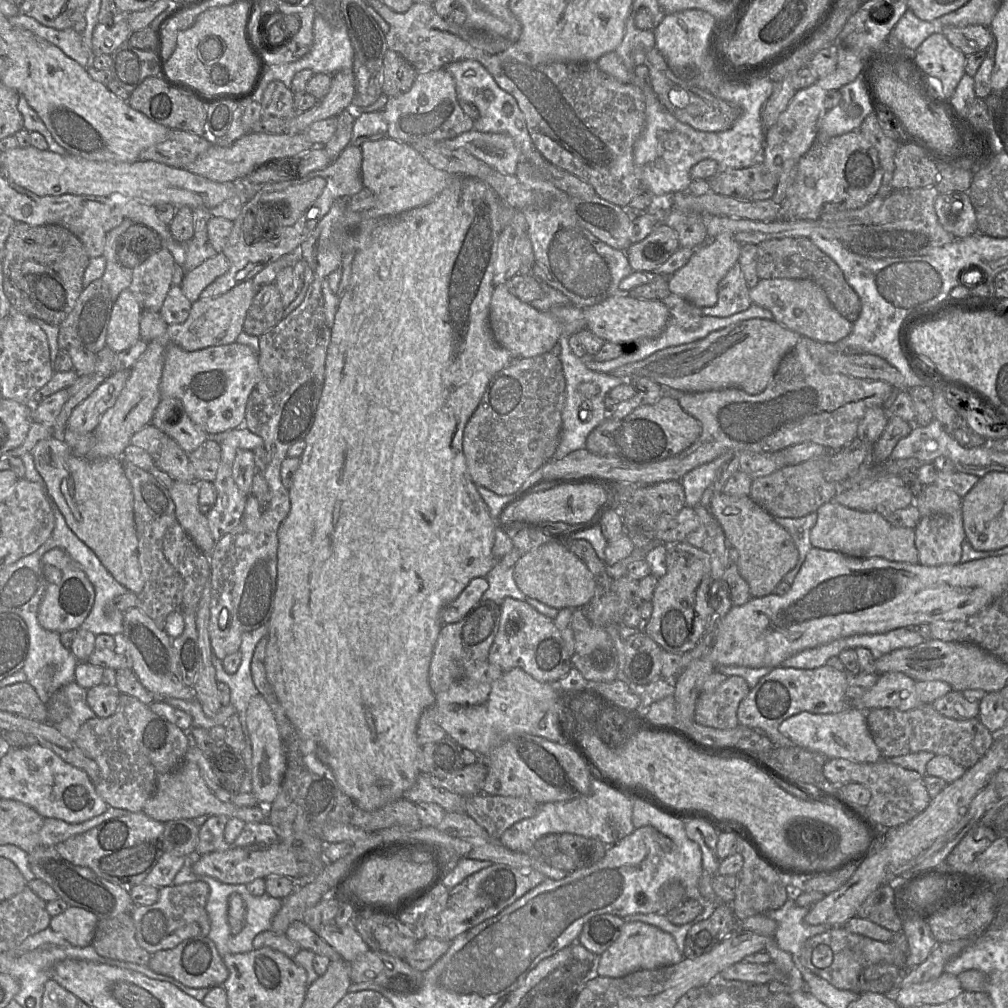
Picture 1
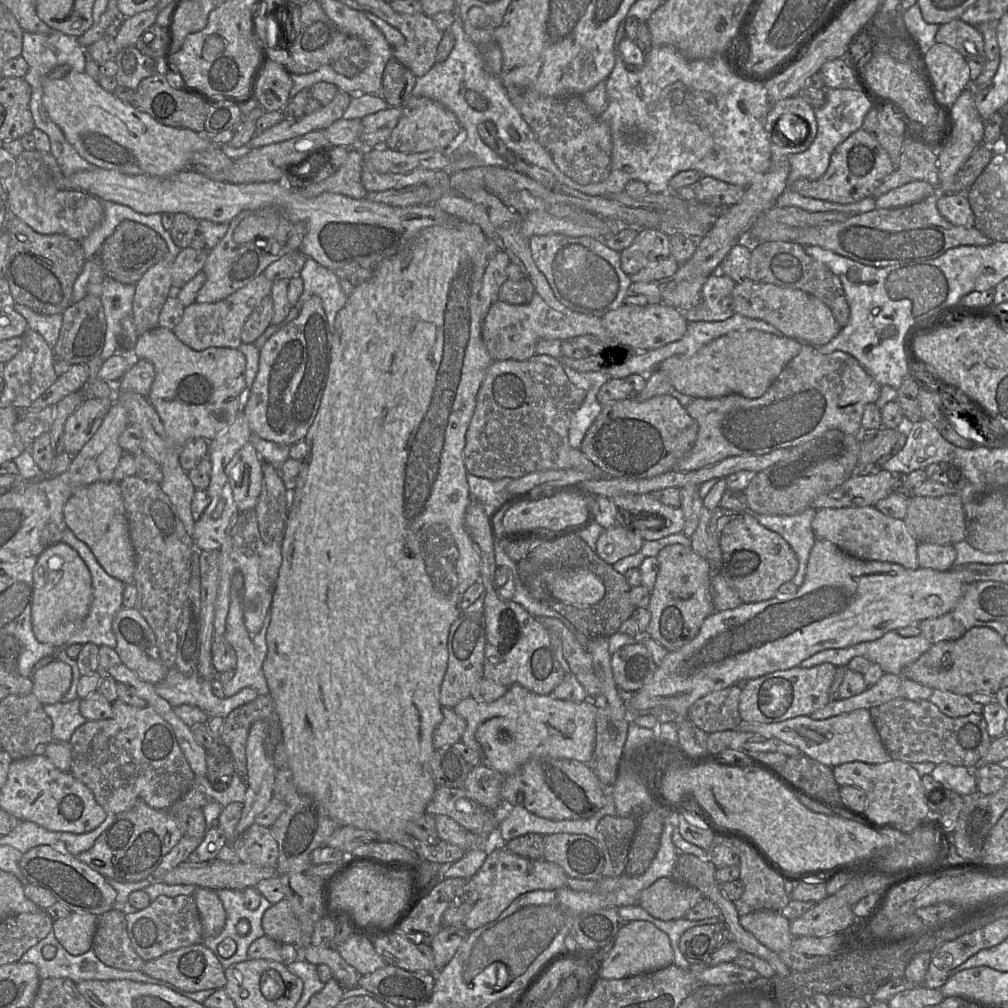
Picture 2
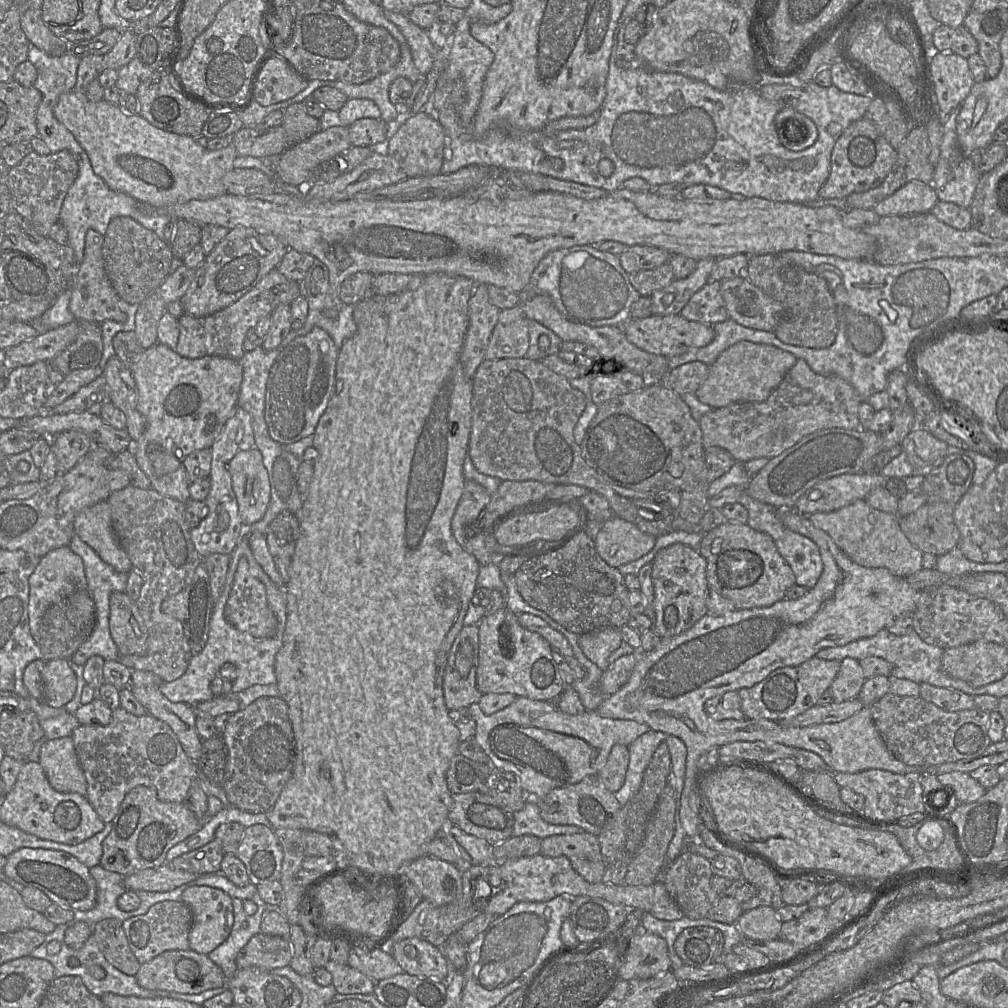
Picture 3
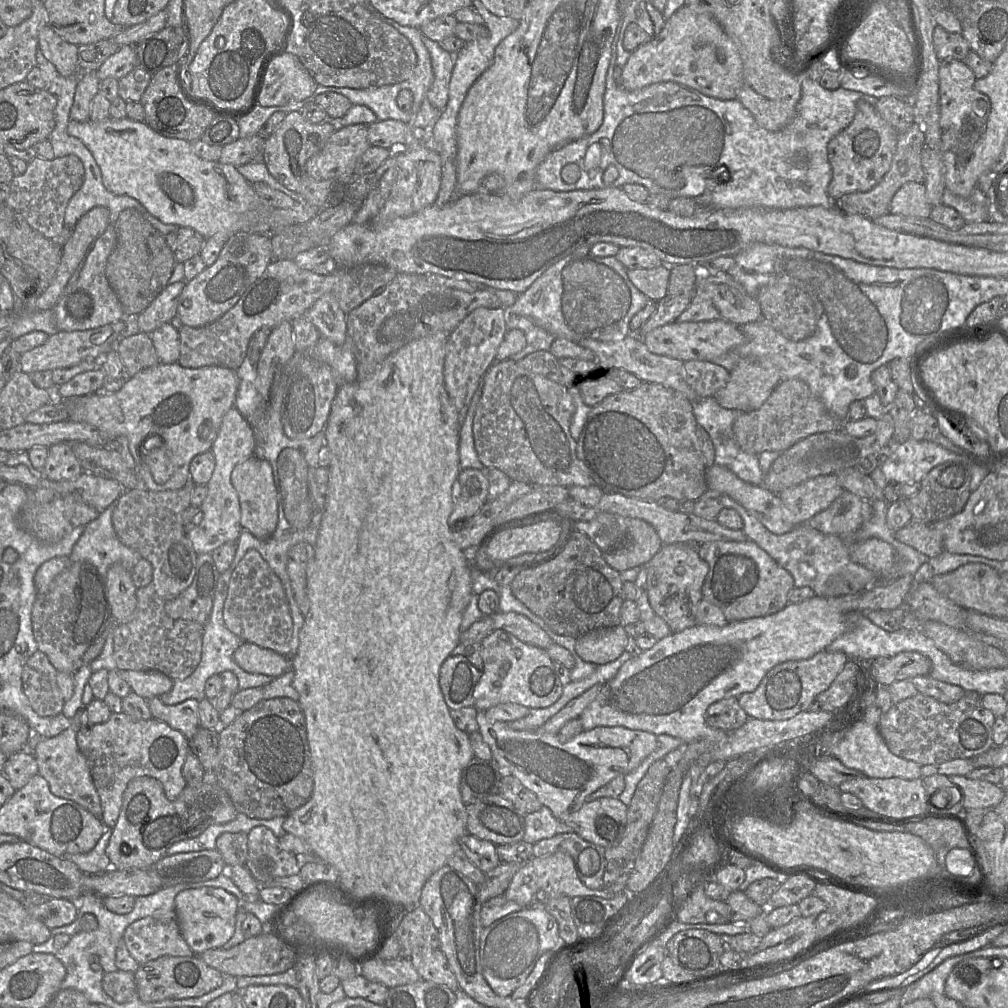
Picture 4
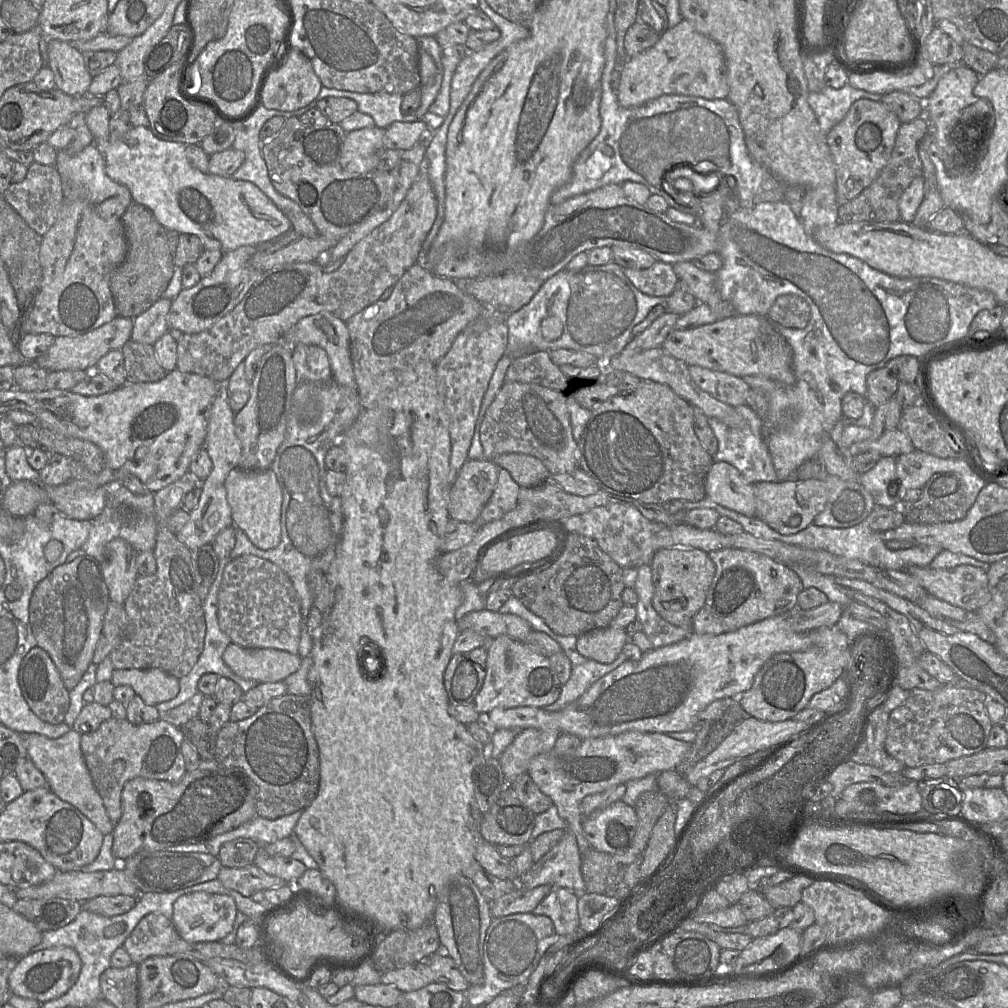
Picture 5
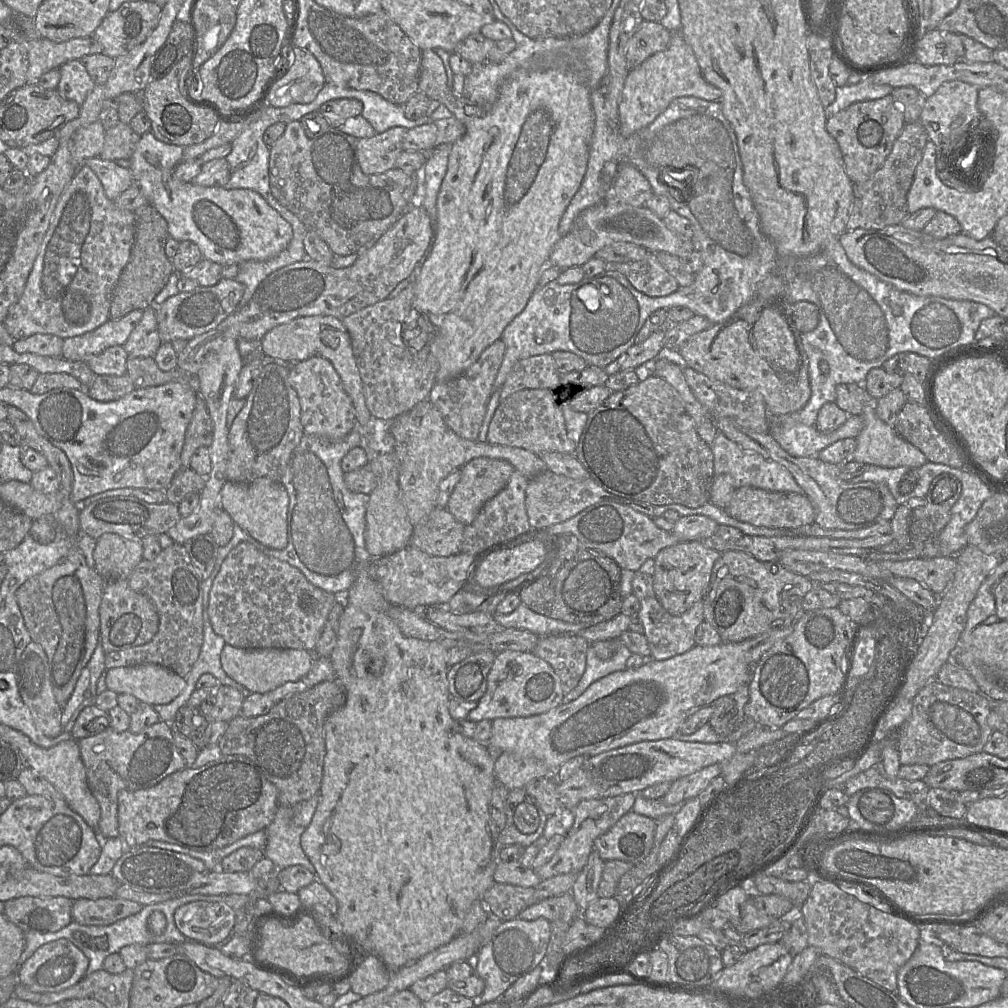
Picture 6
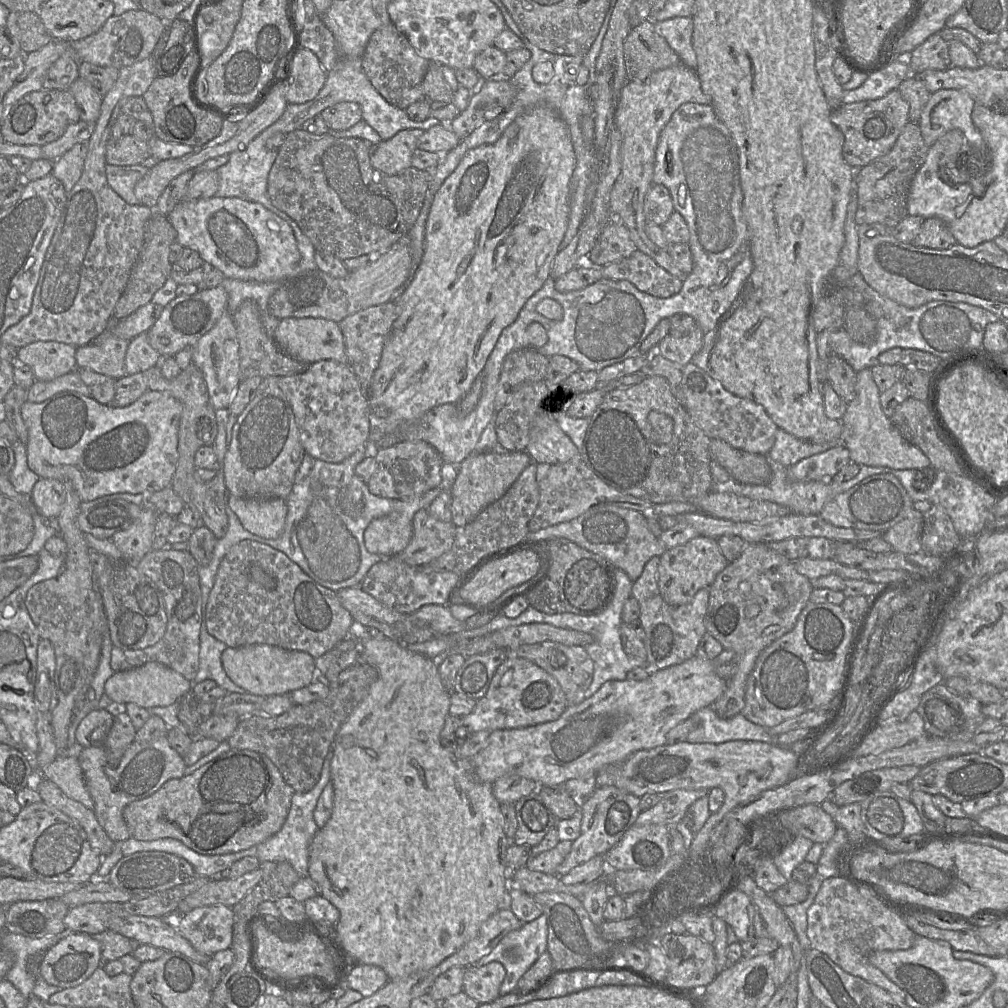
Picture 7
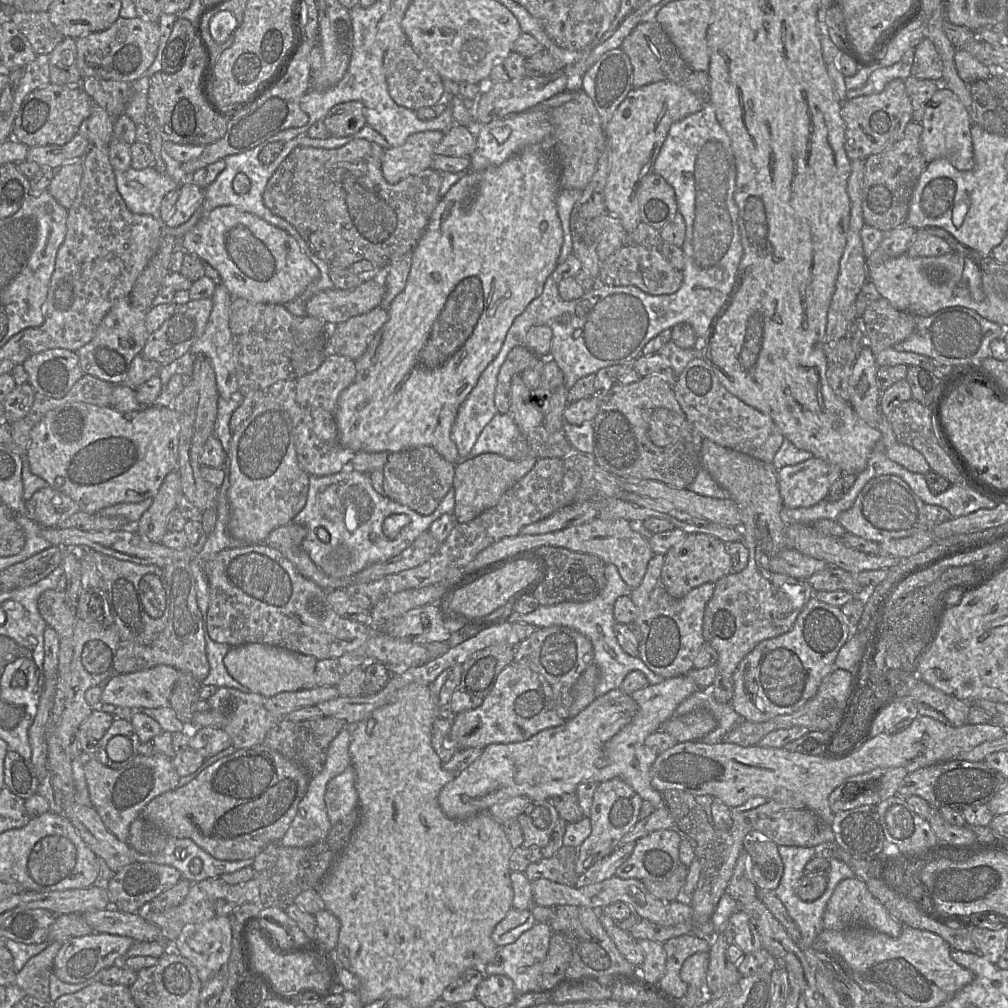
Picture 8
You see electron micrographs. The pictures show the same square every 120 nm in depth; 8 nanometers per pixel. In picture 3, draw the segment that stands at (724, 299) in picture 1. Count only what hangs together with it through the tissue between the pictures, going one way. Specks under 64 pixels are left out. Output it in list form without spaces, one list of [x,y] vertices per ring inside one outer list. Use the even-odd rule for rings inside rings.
[[[709,281],[689,299],[680,315],[690,321],[713,325],[730,319],[720,281]]]

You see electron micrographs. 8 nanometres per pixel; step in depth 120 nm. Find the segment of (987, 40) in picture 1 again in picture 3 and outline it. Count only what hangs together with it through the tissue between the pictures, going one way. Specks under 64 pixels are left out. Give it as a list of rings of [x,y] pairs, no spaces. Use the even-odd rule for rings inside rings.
[[[940,23],[933,33],[933,45],[941,53],[954,53],[966,59],[978,53],[978,42],[964,25],[951,27]]]

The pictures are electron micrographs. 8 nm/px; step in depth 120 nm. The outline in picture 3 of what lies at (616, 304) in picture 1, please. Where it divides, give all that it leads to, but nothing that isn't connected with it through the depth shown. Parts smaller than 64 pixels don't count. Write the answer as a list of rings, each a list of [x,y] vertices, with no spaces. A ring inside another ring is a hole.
[[[652,314],[645,318],[631,318],[622,326],[622,329],[628,341],[638,348],[666,358],[684,354],[693,348],[704,347],[714,338],[712,325],[690,321],[680,314]]]

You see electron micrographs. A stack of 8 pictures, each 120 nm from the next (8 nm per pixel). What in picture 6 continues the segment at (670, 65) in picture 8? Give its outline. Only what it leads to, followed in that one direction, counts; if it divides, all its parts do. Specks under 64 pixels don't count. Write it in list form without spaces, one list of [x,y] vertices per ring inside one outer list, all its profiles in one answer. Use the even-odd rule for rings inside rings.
[[[643,21],[626,46],[629,70],[636,68],[647,58],[668,48],[672,33],[660,22]]]

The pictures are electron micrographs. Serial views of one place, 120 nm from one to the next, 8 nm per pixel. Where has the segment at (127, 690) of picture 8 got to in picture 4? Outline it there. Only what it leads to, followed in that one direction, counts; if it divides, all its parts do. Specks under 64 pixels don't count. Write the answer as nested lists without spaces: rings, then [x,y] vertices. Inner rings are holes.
[[[118,670],[118,673],[132,691],[145,700],[160,697],[169,692],[173,686],[173,680],[157,670]]]

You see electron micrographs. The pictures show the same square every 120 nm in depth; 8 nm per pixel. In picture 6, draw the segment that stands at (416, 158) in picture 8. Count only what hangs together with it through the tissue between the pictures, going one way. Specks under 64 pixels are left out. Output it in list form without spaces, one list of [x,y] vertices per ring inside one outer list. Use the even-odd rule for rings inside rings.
[[[393,127],[370,138],[359,138],[357,159],[363,173],[379,174],[395,168],[407,131],[405,127]]]

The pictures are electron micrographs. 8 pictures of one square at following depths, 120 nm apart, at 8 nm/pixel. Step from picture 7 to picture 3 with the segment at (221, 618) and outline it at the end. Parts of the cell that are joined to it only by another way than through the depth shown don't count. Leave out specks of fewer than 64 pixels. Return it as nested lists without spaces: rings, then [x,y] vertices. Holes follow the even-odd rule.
[[[246,557],[238,563],[224,616],[237,630],[257,638],[271,638],[277,632],[277,618],[269,607],[265,585],[250,573]]]

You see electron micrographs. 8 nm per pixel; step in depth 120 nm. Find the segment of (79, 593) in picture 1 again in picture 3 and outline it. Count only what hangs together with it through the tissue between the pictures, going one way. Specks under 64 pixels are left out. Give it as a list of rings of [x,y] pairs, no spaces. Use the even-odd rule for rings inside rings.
[[[68,546],[48,552],[41,558],[35,571],[29,577],[29,587],[29,627],[34,640],[39,645],[39,627],[46,611],[70,594],[87,588],[87,578],[82,558]]]

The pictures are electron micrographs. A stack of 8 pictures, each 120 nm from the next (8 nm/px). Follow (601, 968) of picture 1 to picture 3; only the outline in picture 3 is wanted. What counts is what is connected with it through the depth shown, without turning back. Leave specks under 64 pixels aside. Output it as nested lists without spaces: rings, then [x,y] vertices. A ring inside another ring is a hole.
[[[639,929],[630,937],[629,947],[617,970],[618,979],[647,979],[671,969],[667,942],[654,933]]]

